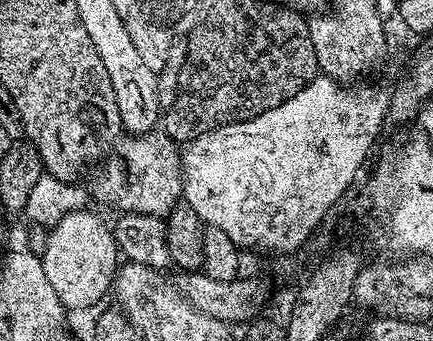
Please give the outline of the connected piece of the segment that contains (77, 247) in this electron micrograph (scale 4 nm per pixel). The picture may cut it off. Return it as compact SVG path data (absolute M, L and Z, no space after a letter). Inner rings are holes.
M90 210L68 213L55 227L49 228L46 247L40 252L52 289L70 311L98 304L109 294L120 266L120 252L111 224Z

